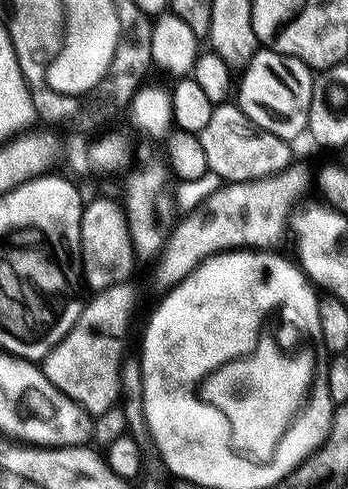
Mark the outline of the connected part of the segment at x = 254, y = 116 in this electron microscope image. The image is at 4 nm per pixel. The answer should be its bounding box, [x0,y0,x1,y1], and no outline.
[235,48,314,142]

